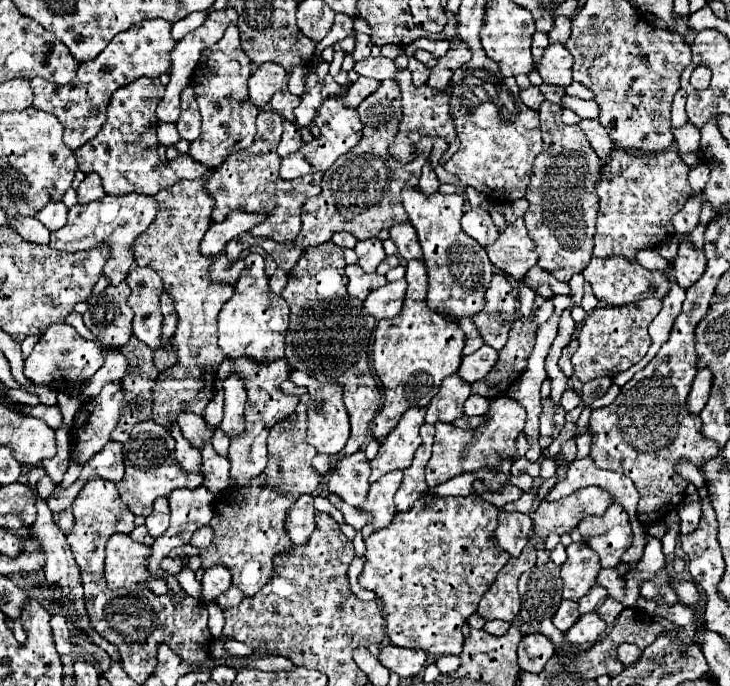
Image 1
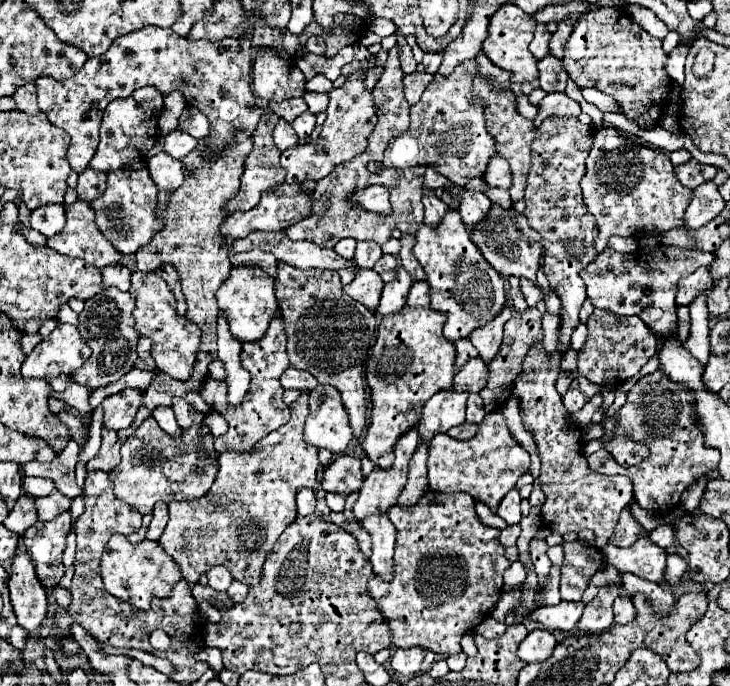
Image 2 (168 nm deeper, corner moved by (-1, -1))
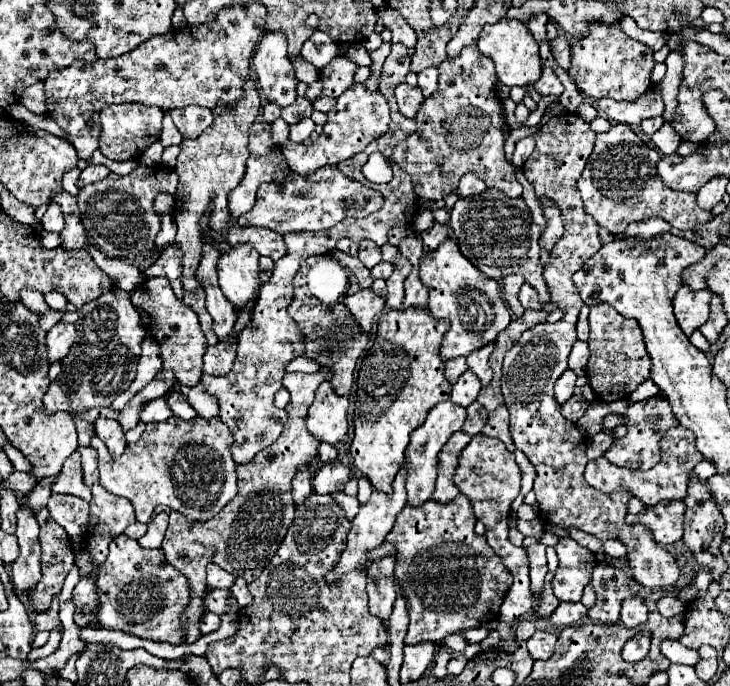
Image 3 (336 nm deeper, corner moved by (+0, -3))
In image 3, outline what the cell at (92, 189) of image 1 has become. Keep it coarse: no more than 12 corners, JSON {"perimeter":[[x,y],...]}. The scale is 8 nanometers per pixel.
{"perimeter":[[89,164],[81,172],[77,186],[89,184],[103,180],[109,168]]}

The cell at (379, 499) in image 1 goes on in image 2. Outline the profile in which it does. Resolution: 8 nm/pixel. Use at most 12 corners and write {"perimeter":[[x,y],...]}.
{"perimeter":[[384,516],[362,526],[372,536],[372,570],[394,578],[396,528]]}

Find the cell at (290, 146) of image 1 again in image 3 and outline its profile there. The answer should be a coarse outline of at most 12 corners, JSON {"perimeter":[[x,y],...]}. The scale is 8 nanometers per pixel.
{"perimeter":[[275,120],[271,138],[277,146],[289,140],[289,124]]}

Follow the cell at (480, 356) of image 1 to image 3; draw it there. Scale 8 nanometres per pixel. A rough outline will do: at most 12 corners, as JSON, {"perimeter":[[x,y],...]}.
{"perimeter":[[463,372],[453,384],[451,400],[469,406],[477,400],[481,380]]}

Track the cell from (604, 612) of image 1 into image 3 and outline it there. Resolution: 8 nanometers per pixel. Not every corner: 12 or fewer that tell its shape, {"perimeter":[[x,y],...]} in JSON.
{"perimeter":[[633,596],[621,604],[621,622],[637,628],[647,622],[643,598]]}

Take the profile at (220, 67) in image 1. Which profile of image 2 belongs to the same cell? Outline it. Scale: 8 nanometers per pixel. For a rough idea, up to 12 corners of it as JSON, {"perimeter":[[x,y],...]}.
{"perimeter":[[148,26],[70,80],[36,80],[84,172],[104,108],[134,90],[178,90],[210,120],[214,154],[262,110],[252,30],[218,42]]}

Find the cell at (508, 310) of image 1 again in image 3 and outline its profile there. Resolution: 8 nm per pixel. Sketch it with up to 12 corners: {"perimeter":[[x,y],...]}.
{"perimeter":[[495,342],[473,350],[467,356],[469,370],[473,370],[483,386],[491,382],[489,356]]}

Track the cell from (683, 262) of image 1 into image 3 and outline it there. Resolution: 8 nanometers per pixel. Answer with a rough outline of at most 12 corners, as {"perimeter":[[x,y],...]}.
{"perimeter":[[689,286],[673,298],[675,318],[691,336],[709,318],[711,290]]}

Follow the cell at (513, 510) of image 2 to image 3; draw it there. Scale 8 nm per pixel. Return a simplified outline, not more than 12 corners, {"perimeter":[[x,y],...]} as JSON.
{"perimeter":[[517,514],[509,518],[509,540],[515,546],[523,544],[523,534],[517,530]]}

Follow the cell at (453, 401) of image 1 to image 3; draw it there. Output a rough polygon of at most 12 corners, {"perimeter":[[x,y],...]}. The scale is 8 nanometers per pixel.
{"perimeter":[[433,406],[407,446],[407,504],[435,490],[437,454],[465,408]]}

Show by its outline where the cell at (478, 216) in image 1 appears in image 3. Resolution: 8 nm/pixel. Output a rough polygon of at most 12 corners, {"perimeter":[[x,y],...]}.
{"perimeter":[[465,174],[457,194],[471,198],[487,190],[475,174]]}

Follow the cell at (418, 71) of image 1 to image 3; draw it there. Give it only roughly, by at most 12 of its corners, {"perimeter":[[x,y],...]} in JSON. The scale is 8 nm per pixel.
{"perimeter":[[401,82],[395,88],[399,112],[415,118],[423,94],[419,86]]}

